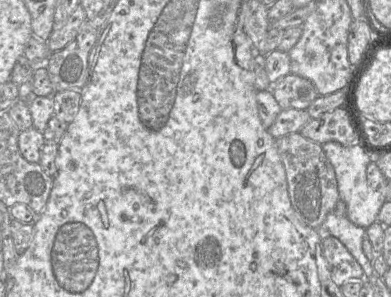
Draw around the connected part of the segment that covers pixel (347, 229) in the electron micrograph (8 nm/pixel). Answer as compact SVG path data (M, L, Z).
M333 210L327 214L324 221L315 230L321 240L329 236L338 238L362 267L364 278L374 274L372 263L362 250L362 241L366 236L366 231L363 227L352 223L346 215L339 214Z

